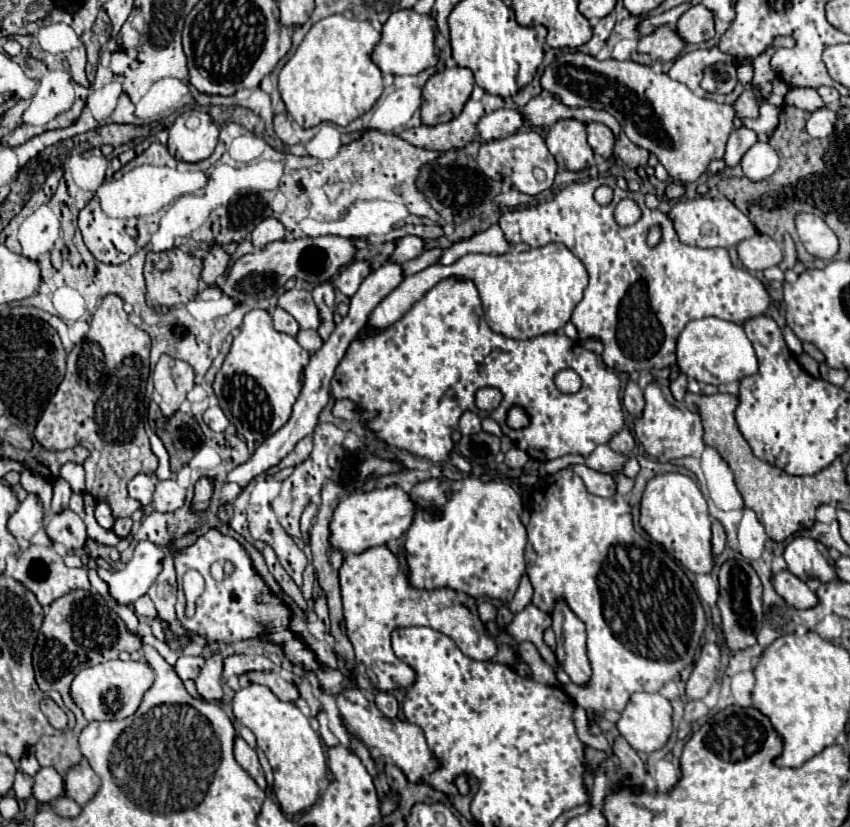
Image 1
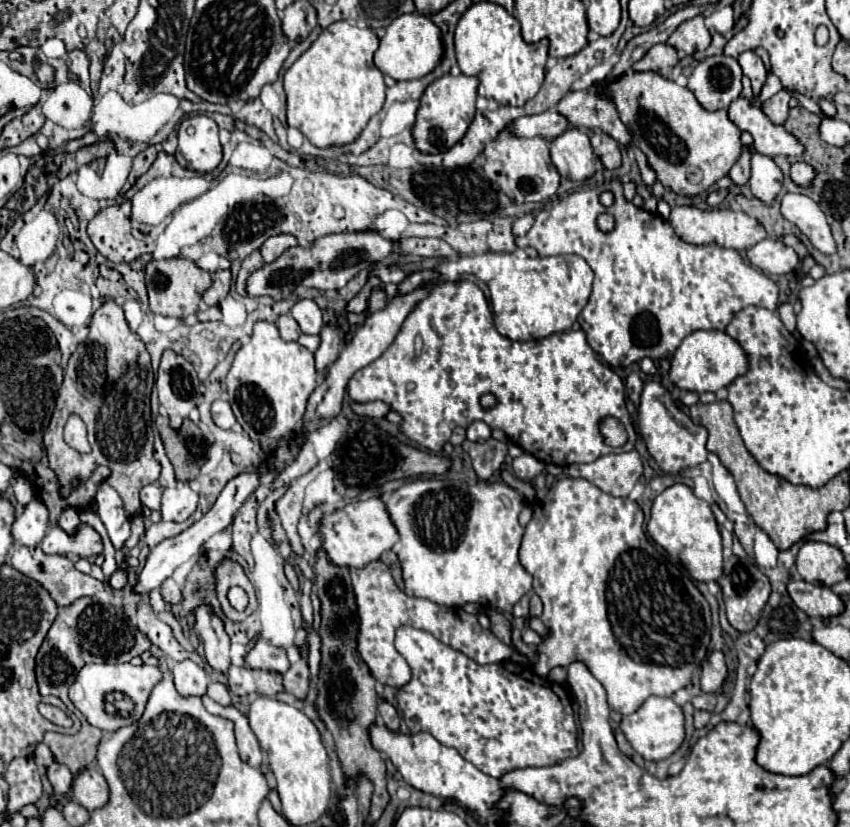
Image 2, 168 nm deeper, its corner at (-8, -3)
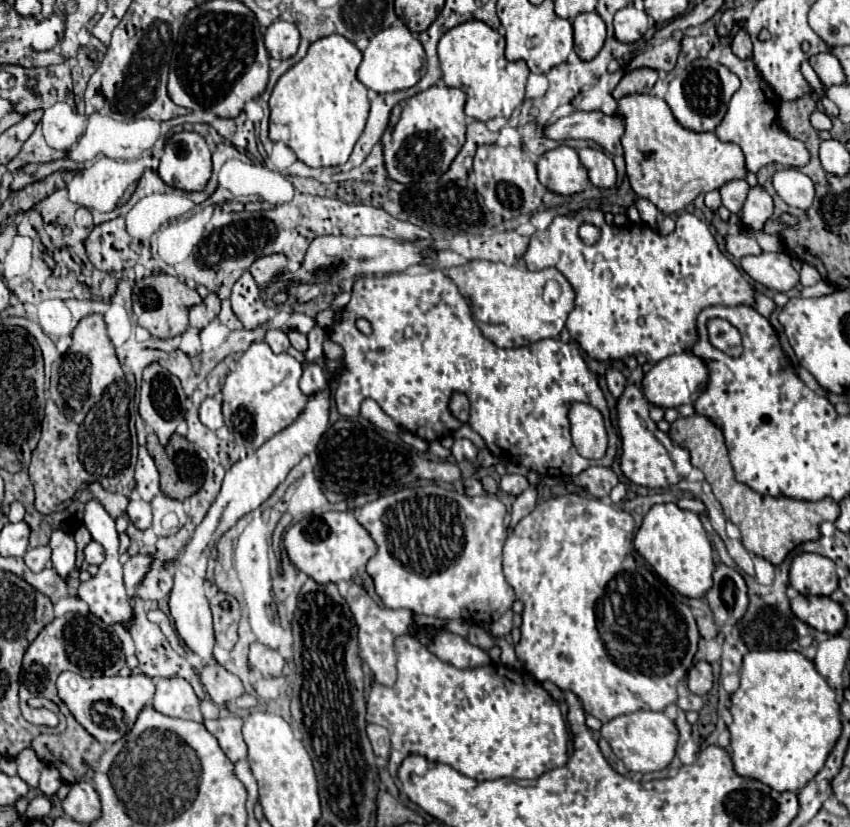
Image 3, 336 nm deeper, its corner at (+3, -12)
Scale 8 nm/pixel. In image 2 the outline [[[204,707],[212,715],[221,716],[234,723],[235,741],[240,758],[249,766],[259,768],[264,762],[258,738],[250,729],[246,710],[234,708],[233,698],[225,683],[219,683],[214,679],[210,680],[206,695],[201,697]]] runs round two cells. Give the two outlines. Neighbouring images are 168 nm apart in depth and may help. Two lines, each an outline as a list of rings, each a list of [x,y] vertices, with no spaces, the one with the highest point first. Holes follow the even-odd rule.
[[[214,679],[210,680],[206,695],[221,706],[233,704],[233,698],[229,693],[227,685],[225,683],[219,683],[219,681],[215,681]]]
[[[208,695],[202,696],[201,700],[210,714],[221,716],[221,718],[226,718],[234,723],[235,741],[240,758],[247,762],[249,766],[260,769],[260,765],[264,762],[263,752],[256,734],[250,729],[246,710],[243,709],[240,712],[238,708],[234,708],[234,703],[228,706],[221,706],[211,700]]]

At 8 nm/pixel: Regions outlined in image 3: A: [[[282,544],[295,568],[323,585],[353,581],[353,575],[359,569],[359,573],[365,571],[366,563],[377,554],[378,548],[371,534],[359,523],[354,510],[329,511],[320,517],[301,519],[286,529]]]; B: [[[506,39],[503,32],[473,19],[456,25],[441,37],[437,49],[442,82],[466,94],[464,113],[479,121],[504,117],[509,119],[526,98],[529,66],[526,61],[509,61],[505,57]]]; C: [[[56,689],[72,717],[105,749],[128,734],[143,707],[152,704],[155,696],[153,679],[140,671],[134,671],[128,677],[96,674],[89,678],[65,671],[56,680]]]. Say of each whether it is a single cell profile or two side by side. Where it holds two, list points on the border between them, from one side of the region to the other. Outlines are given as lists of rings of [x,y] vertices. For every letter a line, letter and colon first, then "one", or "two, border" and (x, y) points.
A: one
B: one
C: one

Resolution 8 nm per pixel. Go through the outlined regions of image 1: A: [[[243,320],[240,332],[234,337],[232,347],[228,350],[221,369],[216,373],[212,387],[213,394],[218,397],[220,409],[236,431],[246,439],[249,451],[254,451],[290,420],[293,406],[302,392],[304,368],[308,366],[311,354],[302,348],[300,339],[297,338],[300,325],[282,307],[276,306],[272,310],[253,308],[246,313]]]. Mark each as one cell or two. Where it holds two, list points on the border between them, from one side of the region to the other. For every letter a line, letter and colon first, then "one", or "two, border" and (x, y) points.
A: two, border (269, 310), (272, 325), (277, 330), (296, 337)

